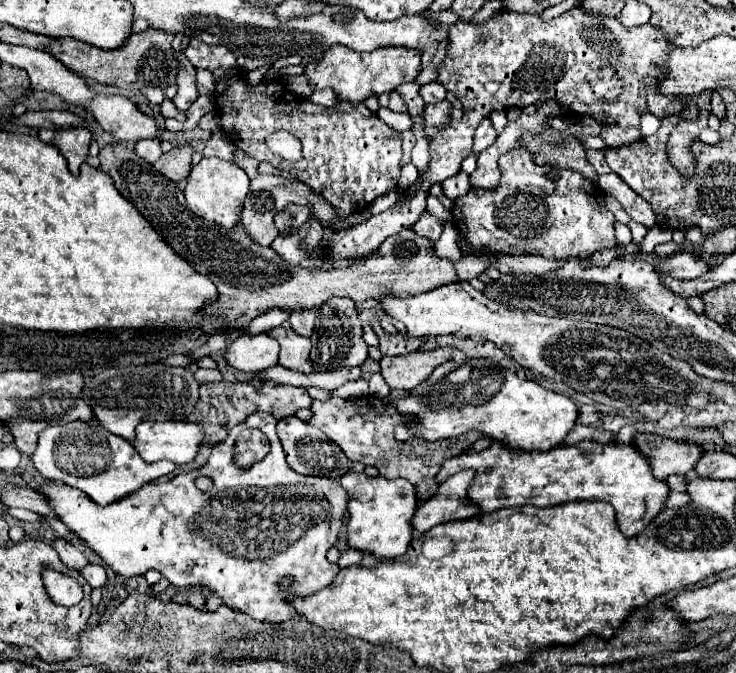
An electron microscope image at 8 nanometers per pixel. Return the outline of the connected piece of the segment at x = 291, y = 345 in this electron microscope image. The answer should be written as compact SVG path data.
M277 326L267 330L269 336L273 336L281 344L281 354L279 354L279 364L285 368L293 370L313 370L311 366L311 340L309 338L299 338L291 326Z

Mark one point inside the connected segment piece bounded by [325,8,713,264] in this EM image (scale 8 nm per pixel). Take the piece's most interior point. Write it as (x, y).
(591, 64)

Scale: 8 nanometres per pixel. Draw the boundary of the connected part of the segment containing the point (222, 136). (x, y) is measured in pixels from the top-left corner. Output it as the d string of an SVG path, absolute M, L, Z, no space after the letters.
M217 130L209 136L203 152L193 154L192 163L198 163L202 158L209 158L209 156L217 156L217 158L223 158L223 160L233 160L235 150L237 150L237 146L231 142L231 138L223 130Z

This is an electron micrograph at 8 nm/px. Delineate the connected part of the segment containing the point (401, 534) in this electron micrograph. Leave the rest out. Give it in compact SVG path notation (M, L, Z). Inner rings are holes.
M347 472L343 480L339 480L341 486L347 490L349 504L349 522L347 522L347 544L355 550L369 552L377 560L393 560L403 556L411 544L411 516L415 514L415 488L411 488L411 482L397 478L387 480L383 476L369 478L365 474ZM363 482L367 482L363 486Z

